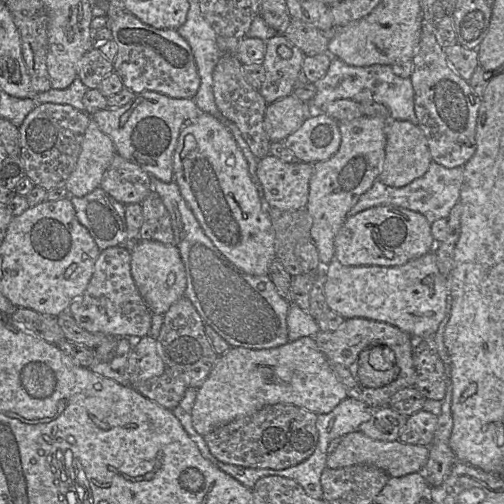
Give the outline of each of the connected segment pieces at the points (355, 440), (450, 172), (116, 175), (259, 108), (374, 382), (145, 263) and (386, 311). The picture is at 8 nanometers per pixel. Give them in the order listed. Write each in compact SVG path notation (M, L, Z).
M357 430L346 434L335 450L328 454L326 467L338 469L356 464L369 464L384 470L389 477L402 477L410 473L422 472L428 457L427 446L407 444L399 440L390 442L375 440Z
M431 161L424 175L403 187L390 187L376 180L349 210L347 218L375 206L393 205L418 212L431 224L438 219L448 218L451 209L459 201L462 181L463 167L446 168Z
M115 154L105 171L100 187L124 205L138 203L148 196L152 176L137 164Z
M224 53L215 66L213 70L213 94L218 110L238 127L252 154L259 160L270 155L271 141L264 130L264 115L268 104L259 90L254 89L246 81L242 64L234 54Z
M384 345L373 346L364 349L352 365L353 376L368 388L380 388L388 385L390 381L398 376L393 351Z
M140 240L131 250L131 275L152 314L165 314L170 306L185 294L185 267L178 248L155 240Z
M434 251L399 266L344 266L334 258L323 273L326 304L344 319L366 318L391 324L409 335L434 337L445 317L449 281L439 271Z

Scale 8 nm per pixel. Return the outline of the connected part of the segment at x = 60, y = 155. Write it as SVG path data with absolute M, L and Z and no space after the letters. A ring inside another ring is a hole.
M42 103L29 112L18 128L20 158L26 177L46 191L65 187L76 165L90 120L90 115L69 104Z

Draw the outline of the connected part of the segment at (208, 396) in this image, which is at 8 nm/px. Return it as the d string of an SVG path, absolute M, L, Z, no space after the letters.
M304 336L270 349L231 347L218 356L207 379L197 389L192 425L204 436L235 419L268 405L291 404L317 415L331 412L347 396L314 337Z

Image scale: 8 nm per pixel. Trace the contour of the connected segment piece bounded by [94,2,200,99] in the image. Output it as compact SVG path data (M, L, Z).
M94 2L106 11L107 27L118 45L113 61L114 71L120 76L124 87L135 94L149 90L171 98L194 98L199 86L195 59L188 42L175 29L157 29L135 17L127 10L109 7L108 2Z

